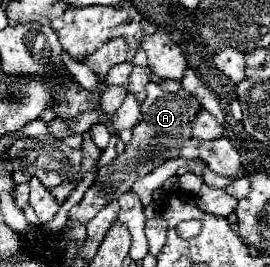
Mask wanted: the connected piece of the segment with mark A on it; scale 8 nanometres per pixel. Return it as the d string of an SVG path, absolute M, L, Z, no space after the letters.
M148 83L146 91L148 91L148 95L142 103L142 123L138 123L138 127L132 129L132 135L134 135L132 141L126 145L126 151L122 155L118 155L112 165L98 169L98 177L92 183L92 187L86 191L84 199L70 209L70 213L68 213L70 223L80 221L86 225L106 203L110 203L118 195L130 191L132 183L136 179L142 179L144 175L152 173L162 163L176 159L184 141L192 137L190 125L192 125L194 117L198 115L198 111L202 111L200 99L192 93L186 93L184 89L180 89L178 93L166 93L156 83Z

